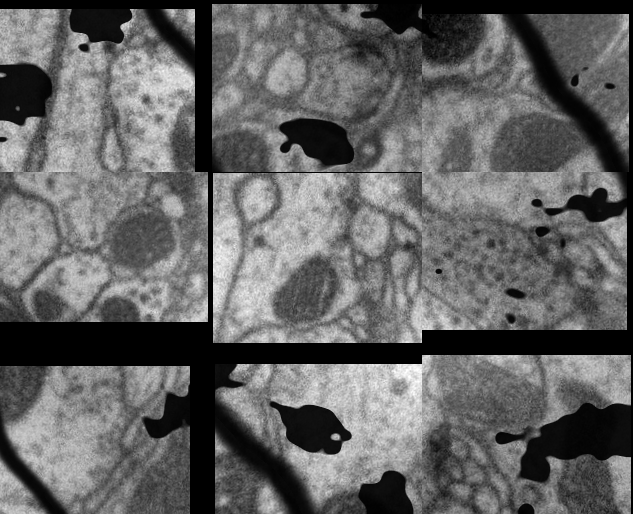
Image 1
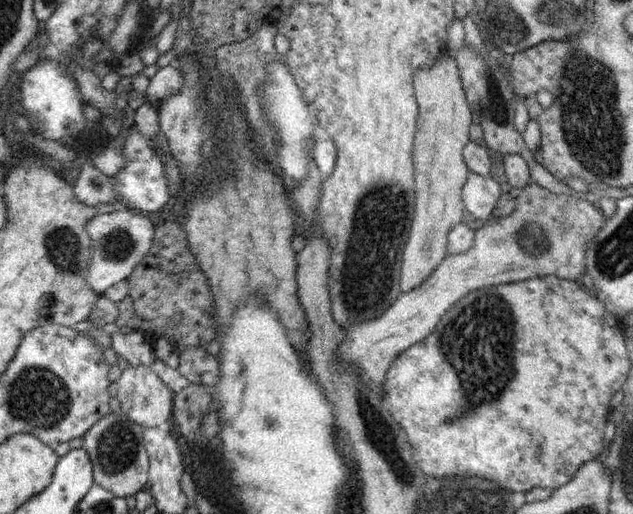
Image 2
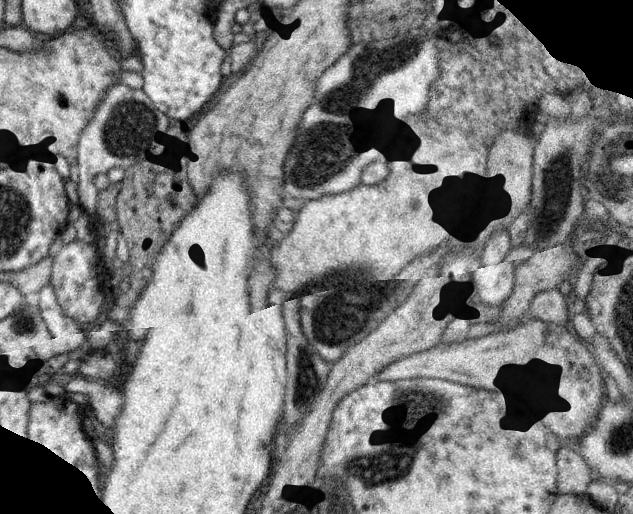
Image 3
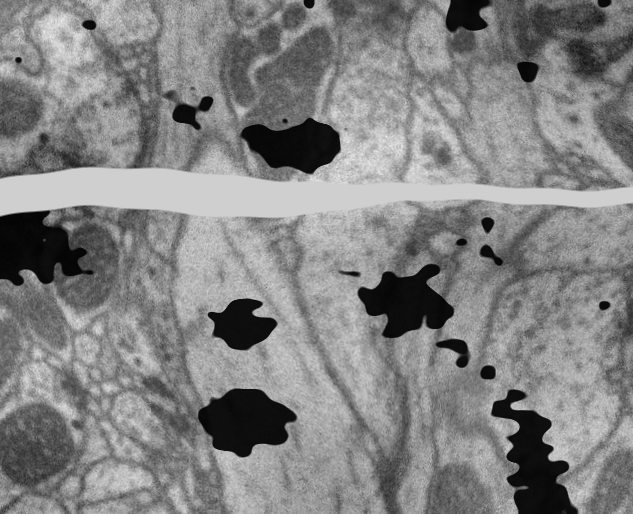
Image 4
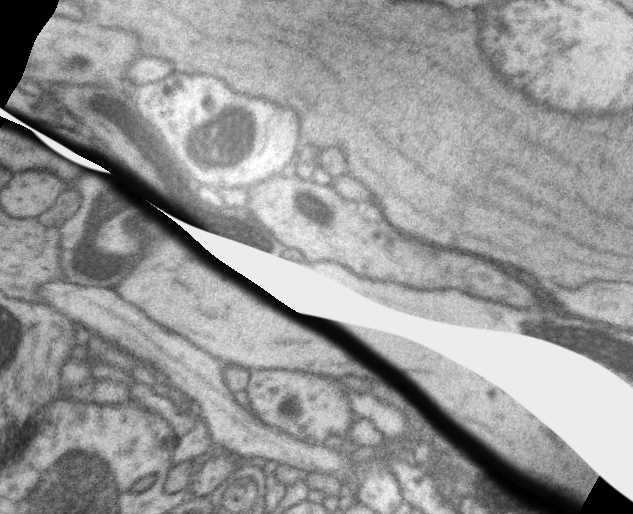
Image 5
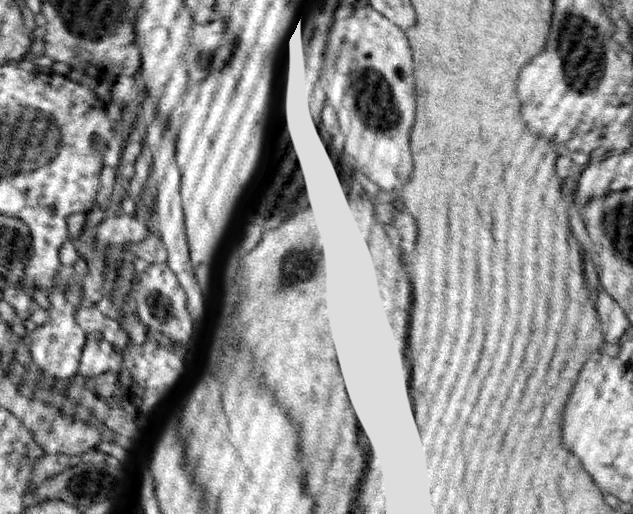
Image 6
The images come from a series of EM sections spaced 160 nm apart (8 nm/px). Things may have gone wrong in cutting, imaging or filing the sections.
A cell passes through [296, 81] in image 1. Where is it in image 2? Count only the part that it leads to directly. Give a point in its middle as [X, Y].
[481, 196]

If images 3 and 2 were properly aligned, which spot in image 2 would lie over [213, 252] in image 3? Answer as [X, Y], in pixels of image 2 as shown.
[259, 304]

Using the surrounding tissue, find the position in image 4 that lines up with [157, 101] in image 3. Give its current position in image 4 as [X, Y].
[105, 215]

